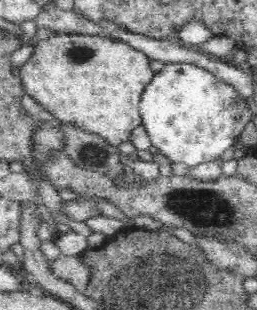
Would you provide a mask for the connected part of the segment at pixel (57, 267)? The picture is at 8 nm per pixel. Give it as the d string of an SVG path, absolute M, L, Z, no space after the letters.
M60 254L55 261L50 261L49 265L51 273L57 279L70 283L79 293L84 293L90 280L90 271L80 256Z

